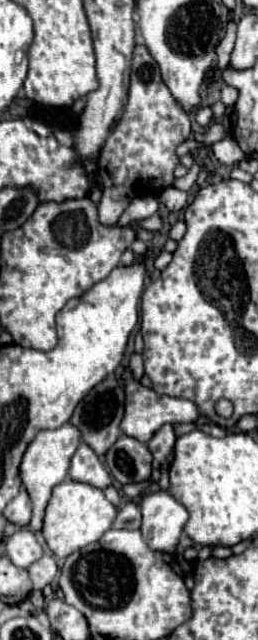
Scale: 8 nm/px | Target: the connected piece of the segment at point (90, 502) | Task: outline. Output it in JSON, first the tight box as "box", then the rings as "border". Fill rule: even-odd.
{"box":[43,479,117,559],"border":[[[67,479],[67,481],[59,483],[59,487],[55,487],[55,491],[47,503],[45,521],[43,521],[43,537],[49,545],[49,549],[57,557],[65,559],[71,553],[75,553],[91,543],[97,543],[103,537],[103,533],[107,529],[111,529],[115,517],[117,517],[117,509],[113,503],[109,503],[105,499],[101,489],[91,487],[87,483],[75,483],[71,479]]]}

